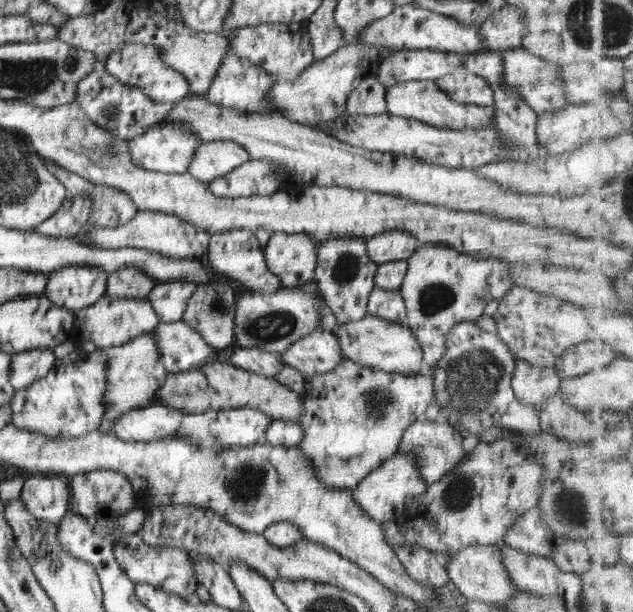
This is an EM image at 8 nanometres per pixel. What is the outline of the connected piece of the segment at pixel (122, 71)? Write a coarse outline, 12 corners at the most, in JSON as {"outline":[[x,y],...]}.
{"outline":[[128,43],[106,63],[112,77],[153,101],[191,93],[186,77],[148,43]]}

